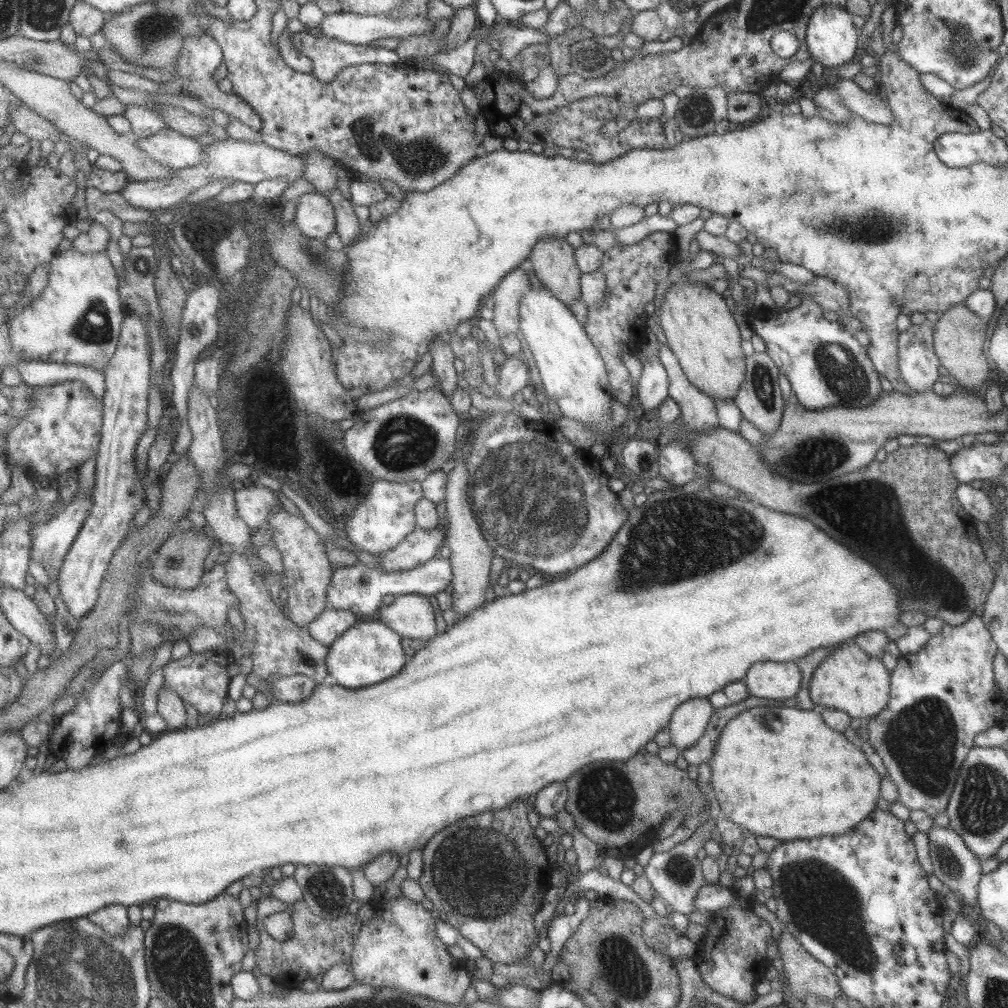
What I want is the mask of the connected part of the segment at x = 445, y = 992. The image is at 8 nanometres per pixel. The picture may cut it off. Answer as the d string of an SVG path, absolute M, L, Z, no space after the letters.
M403 897L379 901L375 906L373 918L361 925L353 944L349 968L354 982L372 989L396 988L449 1006L462 1004L471 973L468 964L452 958L437 938L437 920L420 903Z

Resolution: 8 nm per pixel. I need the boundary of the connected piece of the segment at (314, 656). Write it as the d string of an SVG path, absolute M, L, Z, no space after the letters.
M233 551L223 563L227 586L238 600L238 611L243 619L245 636L243 655L251 659L252 673L260 679L276 679L282 676L303 675L318 685L328 673L327 648L313 640L305 627L295 627L281 611L280 604L271 601L268 587L253 570L250 562L239 552Z

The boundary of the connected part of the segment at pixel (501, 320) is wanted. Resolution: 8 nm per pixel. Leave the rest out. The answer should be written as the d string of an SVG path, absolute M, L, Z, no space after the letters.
M517 266L509 271L493 289L489 296L492 303L492 319L499 338L509 334L516 335L519 331L519 301L530 285L527 271Z

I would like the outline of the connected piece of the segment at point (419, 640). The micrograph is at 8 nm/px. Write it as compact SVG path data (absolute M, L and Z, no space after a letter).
M400 594L388 605L377 608L379 622L394 630L401 638L410 638L414 644L423 644L437 634L433 608L421 594Z

